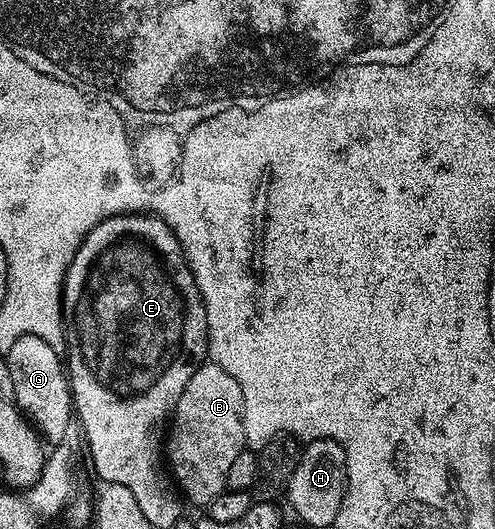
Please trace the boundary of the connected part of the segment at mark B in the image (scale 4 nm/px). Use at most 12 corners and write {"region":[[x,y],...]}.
{"region":[[205,361],[170,416],[166,467],[207,508],[245,450],[242,389]]}

